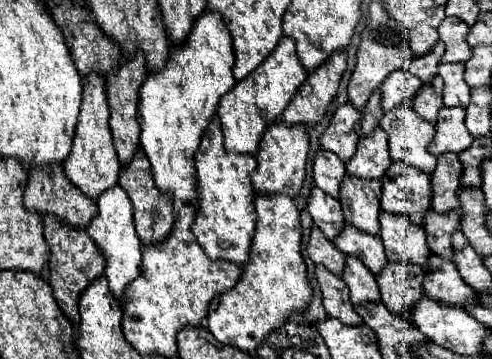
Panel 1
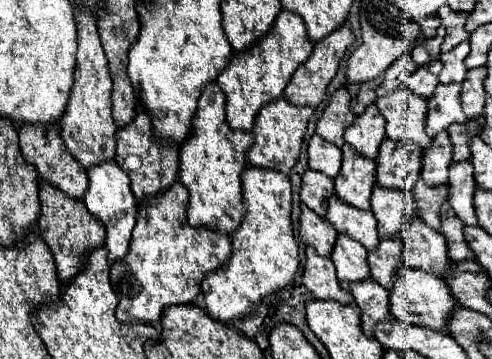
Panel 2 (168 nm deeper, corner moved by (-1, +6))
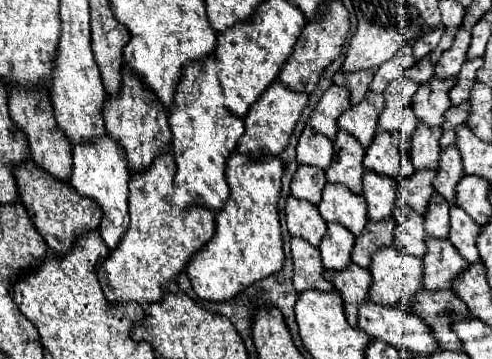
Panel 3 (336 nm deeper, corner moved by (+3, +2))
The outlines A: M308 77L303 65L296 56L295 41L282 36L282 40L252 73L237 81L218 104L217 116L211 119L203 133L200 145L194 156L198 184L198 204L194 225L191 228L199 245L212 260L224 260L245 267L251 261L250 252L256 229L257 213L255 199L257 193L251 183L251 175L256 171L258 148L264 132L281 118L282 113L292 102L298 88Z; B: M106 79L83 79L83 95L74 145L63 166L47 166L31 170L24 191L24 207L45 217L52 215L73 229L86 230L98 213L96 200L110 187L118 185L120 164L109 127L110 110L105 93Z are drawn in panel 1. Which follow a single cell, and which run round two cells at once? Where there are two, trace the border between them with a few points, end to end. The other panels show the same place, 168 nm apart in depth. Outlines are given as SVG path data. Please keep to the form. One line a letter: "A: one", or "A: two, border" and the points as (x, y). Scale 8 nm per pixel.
A: two, border (217, 116), (220, 123), (223, 147), (232, 153), (252, 154), (254, 156)
B: two, border (63, 166), (62, 169), (65, 176), (84, 195), (95, 201)

